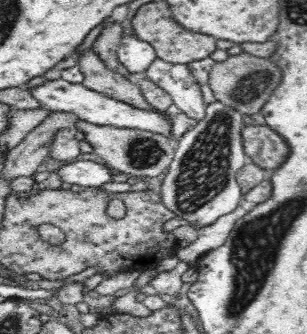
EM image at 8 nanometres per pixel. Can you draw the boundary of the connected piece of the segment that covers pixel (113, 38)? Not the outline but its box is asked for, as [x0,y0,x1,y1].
[92,21,130,79]

